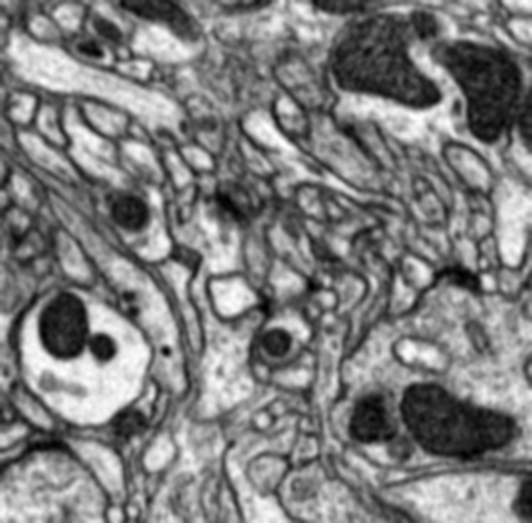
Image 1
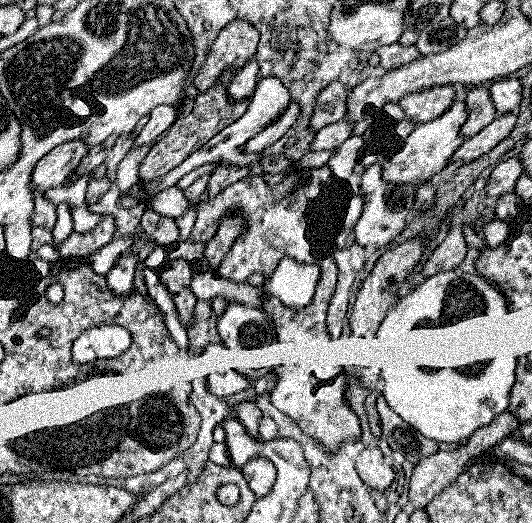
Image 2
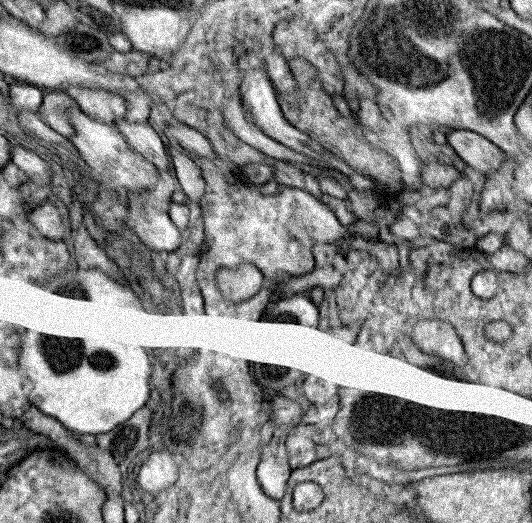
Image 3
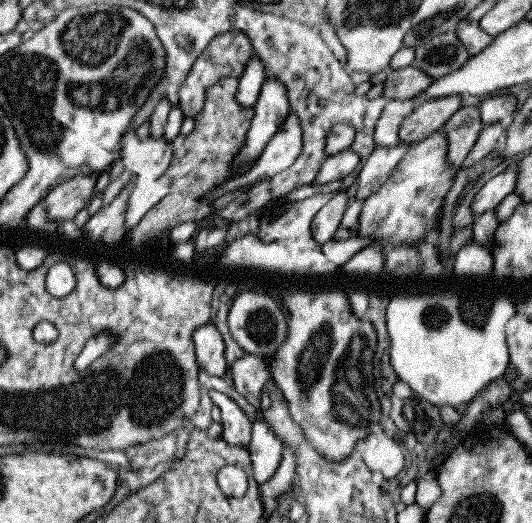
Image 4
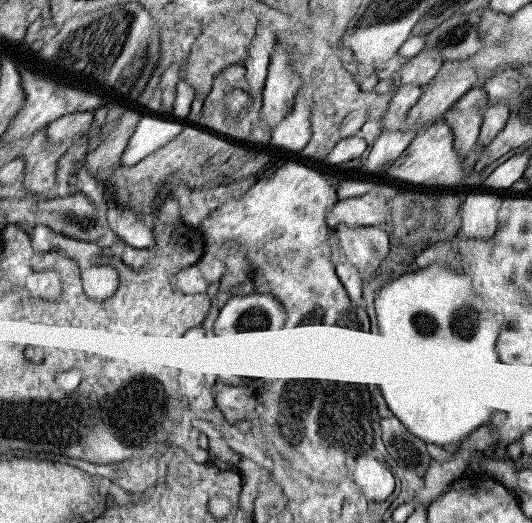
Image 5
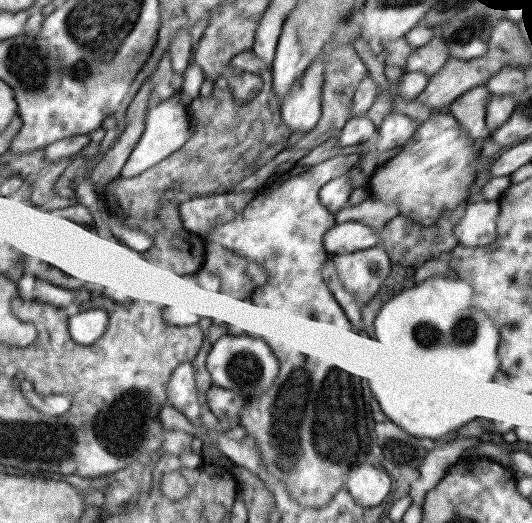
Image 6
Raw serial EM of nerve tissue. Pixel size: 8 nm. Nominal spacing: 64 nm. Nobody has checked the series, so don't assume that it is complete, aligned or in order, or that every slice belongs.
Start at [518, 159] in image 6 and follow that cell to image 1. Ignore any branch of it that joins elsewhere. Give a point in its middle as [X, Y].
[21, 190]

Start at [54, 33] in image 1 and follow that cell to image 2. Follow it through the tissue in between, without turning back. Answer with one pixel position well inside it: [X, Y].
[495, 9]

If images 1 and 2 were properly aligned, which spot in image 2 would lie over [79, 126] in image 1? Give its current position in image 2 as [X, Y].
[450, 115]

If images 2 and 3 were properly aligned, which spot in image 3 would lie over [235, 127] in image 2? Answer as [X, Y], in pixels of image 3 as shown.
[295, 133]

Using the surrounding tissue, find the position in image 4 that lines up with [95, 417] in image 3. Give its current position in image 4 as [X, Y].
[445, 385]

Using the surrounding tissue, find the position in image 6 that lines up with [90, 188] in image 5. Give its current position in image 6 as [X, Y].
[91, 200]

